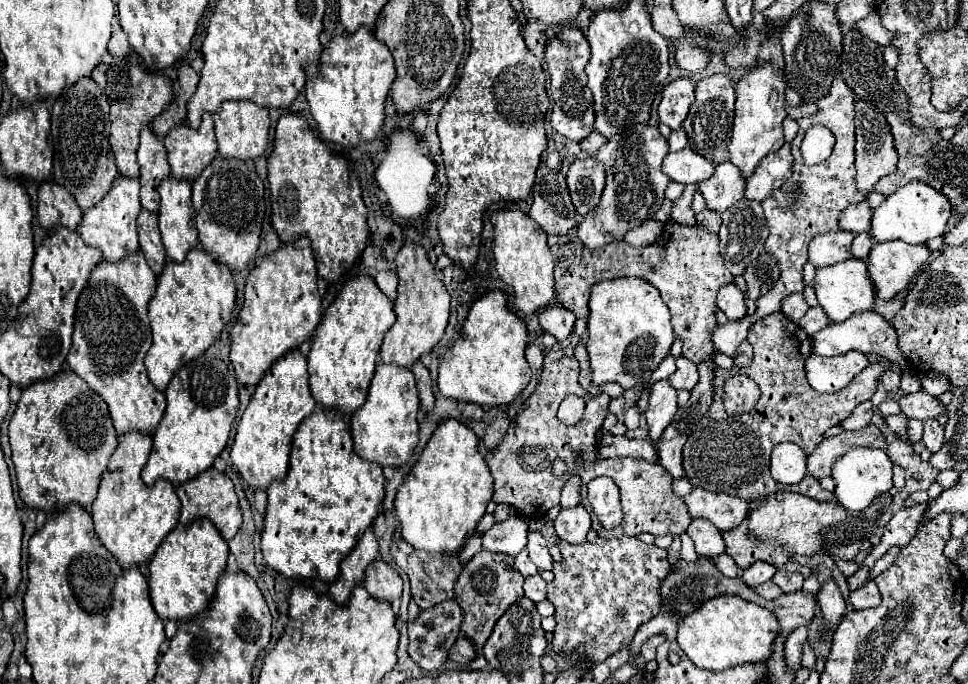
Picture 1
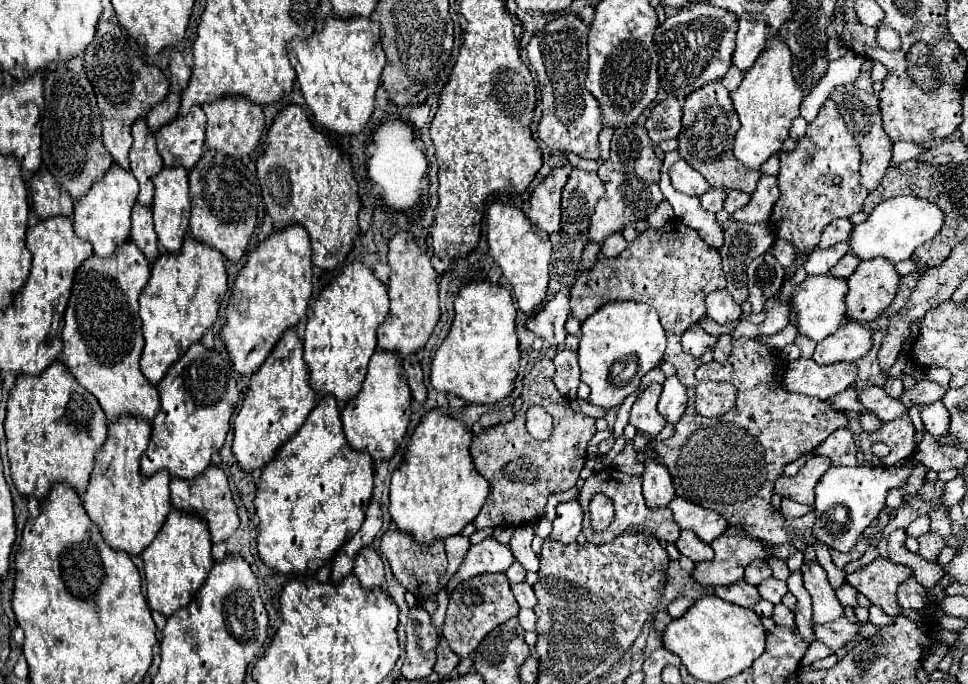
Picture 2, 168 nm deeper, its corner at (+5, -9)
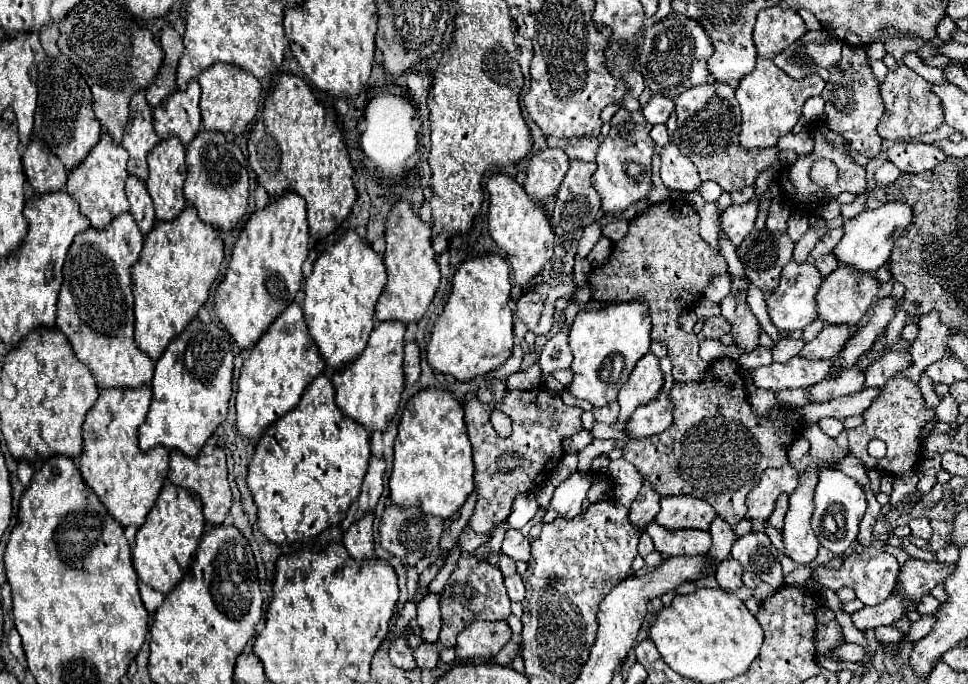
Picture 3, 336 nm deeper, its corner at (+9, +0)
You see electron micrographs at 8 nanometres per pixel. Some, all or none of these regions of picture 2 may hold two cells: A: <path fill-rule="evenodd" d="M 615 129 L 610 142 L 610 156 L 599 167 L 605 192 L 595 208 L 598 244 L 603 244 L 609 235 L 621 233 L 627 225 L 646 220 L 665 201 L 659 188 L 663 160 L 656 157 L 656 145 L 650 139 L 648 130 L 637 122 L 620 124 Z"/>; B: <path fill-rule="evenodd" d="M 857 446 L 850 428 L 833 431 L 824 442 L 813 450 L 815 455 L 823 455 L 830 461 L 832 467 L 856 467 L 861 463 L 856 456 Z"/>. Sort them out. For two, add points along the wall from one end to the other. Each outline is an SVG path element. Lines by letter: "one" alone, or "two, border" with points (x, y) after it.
A: one
B: one

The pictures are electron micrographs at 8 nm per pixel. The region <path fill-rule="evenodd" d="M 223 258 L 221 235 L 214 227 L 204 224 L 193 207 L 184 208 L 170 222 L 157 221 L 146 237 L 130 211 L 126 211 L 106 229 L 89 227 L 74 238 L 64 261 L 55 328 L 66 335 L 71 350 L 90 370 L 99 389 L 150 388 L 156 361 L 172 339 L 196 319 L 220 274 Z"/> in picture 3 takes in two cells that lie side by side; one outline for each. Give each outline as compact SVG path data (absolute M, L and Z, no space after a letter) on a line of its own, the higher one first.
M187 207L170 222L159 222L144 240L138 262L132 268L132 294L134 300L134 337L138 349L156 363L175 336L182 334L189 322L209 298L210 287L220 274L224 258L223 241L214 227L204 224L193 207Z
M130 211L103 230L89 227L74 238L63 267L56 329L66 335L79 362L87 366L99 389L150 388L155 363L138 349L134 337L132 268L140 258L145 237Z

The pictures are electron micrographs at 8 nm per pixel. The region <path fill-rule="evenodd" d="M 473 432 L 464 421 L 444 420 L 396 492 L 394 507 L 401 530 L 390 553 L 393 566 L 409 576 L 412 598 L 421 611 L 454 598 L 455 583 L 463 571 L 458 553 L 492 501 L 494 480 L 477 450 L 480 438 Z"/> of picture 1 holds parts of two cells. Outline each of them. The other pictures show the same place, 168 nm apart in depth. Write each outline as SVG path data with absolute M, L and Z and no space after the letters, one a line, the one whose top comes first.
M444 420L396 492L395 514L401 524L398 536L415 550L439 555L459 553L492 501L494 480L477 450L480 438L473 432L464 421Z
M395 537L390 545L390 553L393 566L401 568L402 572L409 576L410 591L413 600L422 610L428 610L447 599L454 598L455 583L459 579L463 564L459 561L458 553L455 554L428 554L421 550L415 550L411 544L399 537Z

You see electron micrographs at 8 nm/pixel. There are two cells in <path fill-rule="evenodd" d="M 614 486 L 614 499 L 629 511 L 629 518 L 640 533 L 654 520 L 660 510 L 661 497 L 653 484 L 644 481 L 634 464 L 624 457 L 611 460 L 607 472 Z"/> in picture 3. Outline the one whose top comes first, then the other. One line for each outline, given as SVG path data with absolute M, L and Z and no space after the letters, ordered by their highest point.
M624 457L611 460L609 472L607 472L614 486L614 499L620 502L627 510L631 509L632 502L637 498L640 488L646 482L637 471L634 464Z
M645 482L643 485L629 510L629 518L634 526L639 527L640 533L645 531L649 522L658 515L661 501L660 494L653 484Z

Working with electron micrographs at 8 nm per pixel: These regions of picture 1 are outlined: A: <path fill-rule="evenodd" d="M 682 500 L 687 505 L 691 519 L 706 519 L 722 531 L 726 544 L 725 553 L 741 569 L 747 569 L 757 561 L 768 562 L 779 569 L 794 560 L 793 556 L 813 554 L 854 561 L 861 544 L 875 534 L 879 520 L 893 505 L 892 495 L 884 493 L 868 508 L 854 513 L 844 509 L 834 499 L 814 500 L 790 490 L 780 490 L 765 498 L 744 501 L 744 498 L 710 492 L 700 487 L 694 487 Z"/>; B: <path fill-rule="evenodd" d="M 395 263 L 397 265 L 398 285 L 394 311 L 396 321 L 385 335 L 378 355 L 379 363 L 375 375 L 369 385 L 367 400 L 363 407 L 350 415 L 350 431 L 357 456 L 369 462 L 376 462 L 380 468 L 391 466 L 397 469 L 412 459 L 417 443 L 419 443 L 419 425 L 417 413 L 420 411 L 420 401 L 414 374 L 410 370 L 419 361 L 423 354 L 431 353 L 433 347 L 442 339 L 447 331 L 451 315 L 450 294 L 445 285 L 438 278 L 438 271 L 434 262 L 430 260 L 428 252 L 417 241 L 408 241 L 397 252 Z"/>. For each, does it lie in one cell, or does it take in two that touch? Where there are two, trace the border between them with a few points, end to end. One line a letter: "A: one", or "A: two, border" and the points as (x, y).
A: two, border (750, 501), (746, 515), (741, 521), (730, 529), (722, 531)
B: two, border (379, 362), (395, 364), (409, 369)

